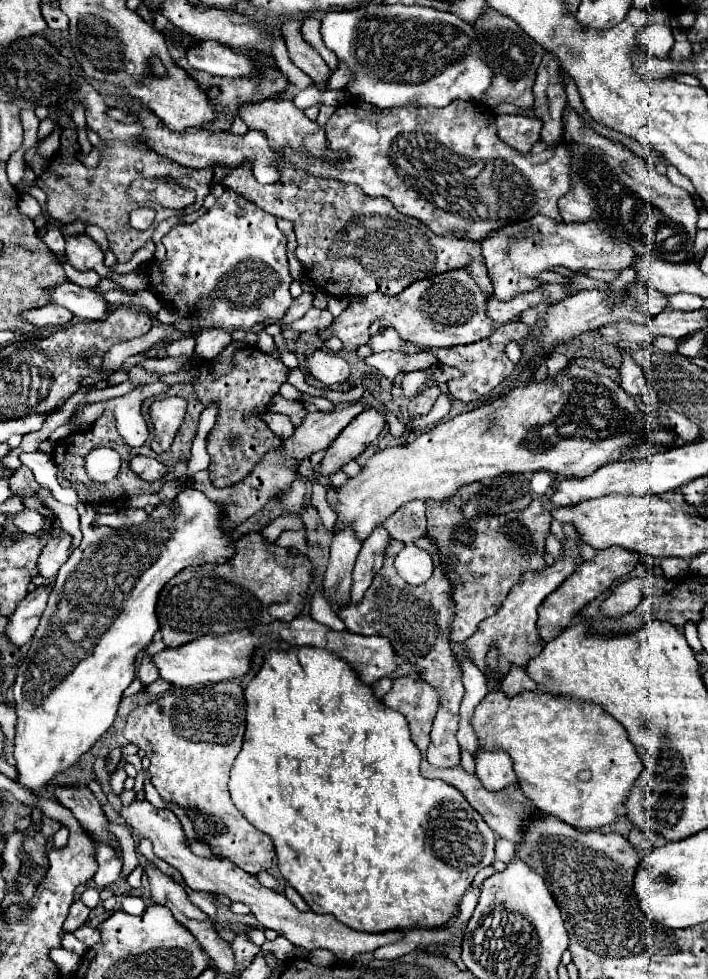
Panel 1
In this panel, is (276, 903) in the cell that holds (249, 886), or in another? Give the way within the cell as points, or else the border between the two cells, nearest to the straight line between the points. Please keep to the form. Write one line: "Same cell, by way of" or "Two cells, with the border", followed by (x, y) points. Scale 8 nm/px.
Same cell, by way of (262, 899)

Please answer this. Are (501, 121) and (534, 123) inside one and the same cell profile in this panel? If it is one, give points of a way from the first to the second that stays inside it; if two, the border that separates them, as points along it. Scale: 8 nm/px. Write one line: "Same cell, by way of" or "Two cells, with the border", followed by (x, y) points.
Same cell, by way of (524, 121)

